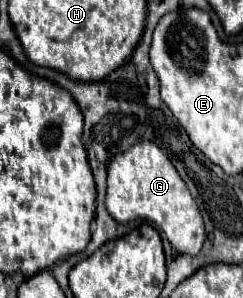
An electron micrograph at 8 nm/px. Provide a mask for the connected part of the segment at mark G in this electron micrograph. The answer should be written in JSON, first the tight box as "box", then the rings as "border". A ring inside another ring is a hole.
{"box":[106,142,206,254],"border":[[[138,142],[112,158],[108,164],[106,210],[120,224],[142,218],[158,226],[170,240],[172,248],[180,254],[198,254],[206,238],[202,214],[194,198],[170,158],[154,142]]]}

